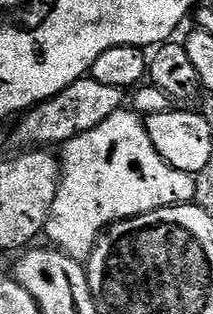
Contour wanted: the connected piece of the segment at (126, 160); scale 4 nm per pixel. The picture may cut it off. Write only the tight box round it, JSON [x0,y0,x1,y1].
[47,108,197,263]

